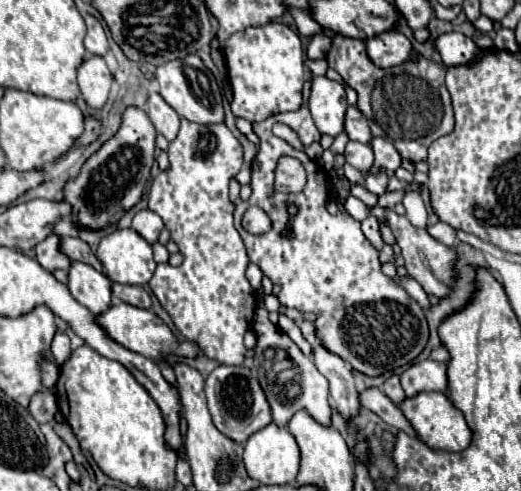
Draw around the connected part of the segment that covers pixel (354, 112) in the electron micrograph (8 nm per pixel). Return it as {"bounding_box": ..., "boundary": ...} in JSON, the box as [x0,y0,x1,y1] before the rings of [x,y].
{"bounding_box":[345,106,373,144],"boundary":[[[349,106],[349,108],[347,108],[347,116],[345,116],[345,132],[349,134],[351,140],[363,142],[363,144],[369,144],[371,138],[373,138],[371,132],[369,132],[367,120],[363,118],[363,114],[361,114],[355,106]]]}

